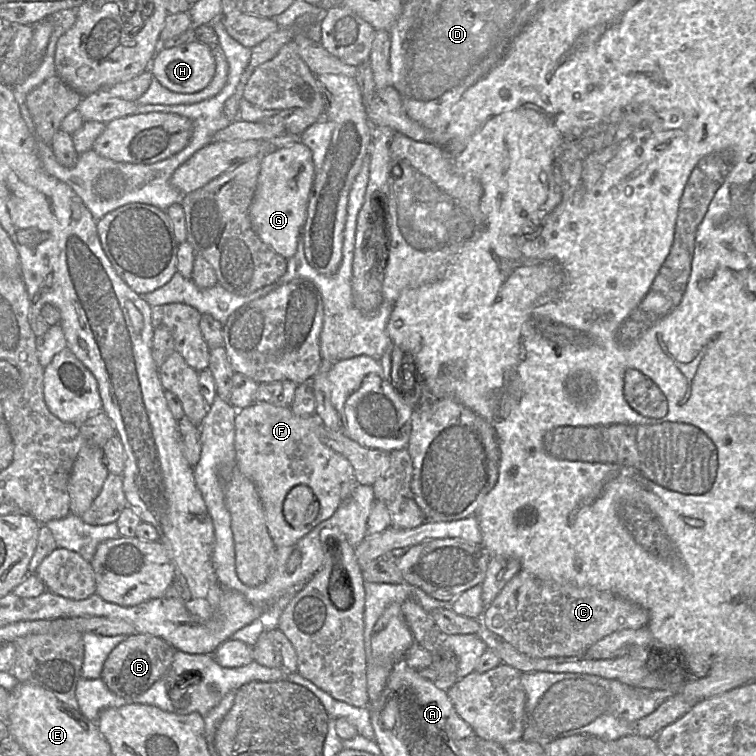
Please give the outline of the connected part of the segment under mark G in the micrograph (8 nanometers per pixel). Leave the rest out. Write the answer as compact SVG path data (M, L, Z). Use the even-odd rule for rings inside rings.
M302 143L277 149L262 160L249 217L260 240L286 260L297 251L316 174L312 152Z

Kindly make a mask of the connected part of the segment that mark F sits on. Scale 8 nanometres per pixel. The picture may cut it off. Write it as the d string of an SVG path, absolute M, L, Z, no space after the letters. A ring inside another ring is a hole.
M260 402L260 403L253 403L247 408L238 410L237 415L235 416L235 439L234 439L234 446L235 446L235 452L236 452L236 467L237 469L249 480L251 480L258 491L260 500L262 502L264 514L265 514L265 520L266 520L266 526L268 528L269 535L271 539L273 540L276 547L285 547L285 546L292 546L296 544L300 539L302 539L304 536L306 536L309 532L311 532L315 527L317 527L320 523L324 522L325 520L329 519L337 510L339 505L341 504L341 487L345 482L348 482L349 480L355 480L354 470L347 458L345 458L343 455L335 452L327 445L323 444L318 436L316 435L316 428L320 425L323 425L321 420L318 416L315 414L308 416L308 417L301 417L295 415L290 407L278 407L274 406L272 404L266 403L266 402ZM298 485L305 485L308 486L312 492L314 493L315 497L317 498L319 502L319 512L315 520L301 528L301 529L295 529L292 526L290 526L287 521L285 520L283 516L283 503L284 500L288 494L288 492Z

